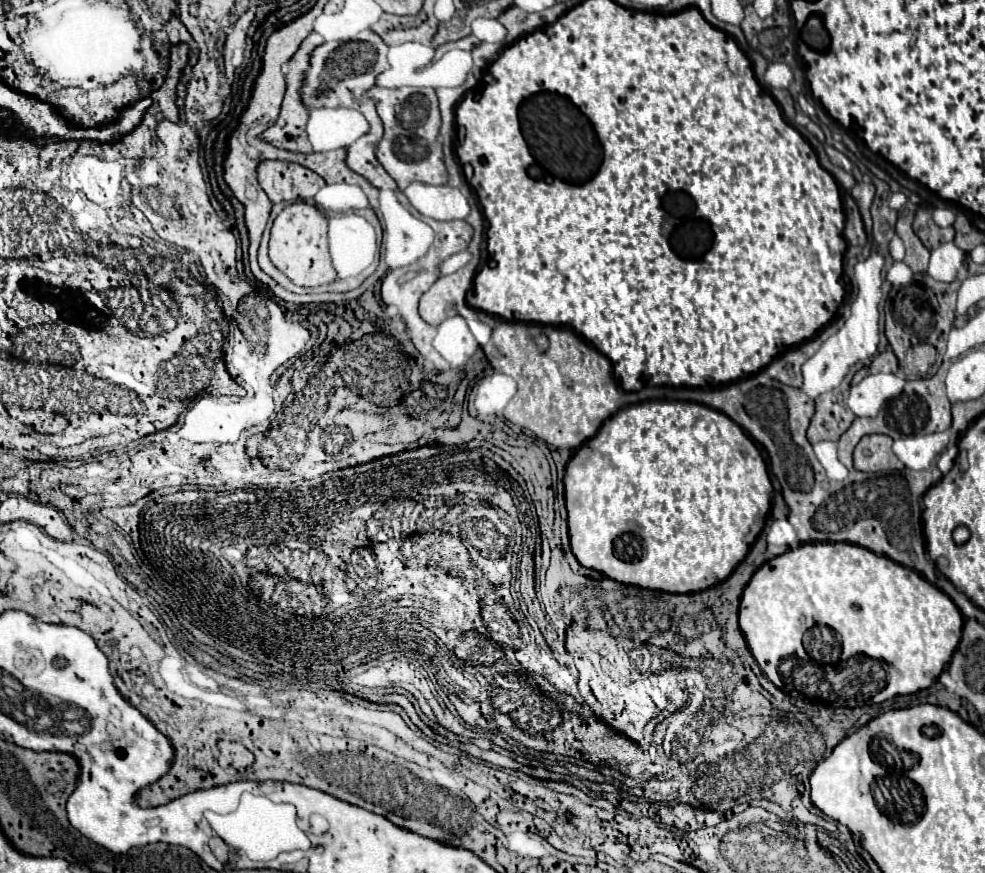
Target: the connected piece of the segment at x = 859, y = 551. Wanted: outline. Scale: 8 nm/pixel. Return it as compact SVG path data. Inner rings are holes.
M812 542L804 544L796 550L790 550L782 556L776 556L774 560L766 562L750 580L742 594L740 602L740 630L746 638L746 644L758 662L760 670L766 674L766 678L780 688L784 694L788 694L796 702L810 702L810 704L822 704L830 708L858 708L866 704L880 704L884 700L890 700L894 696L906 696L916 694L920 690L930 688L936 678L942 674L946 664L950 662L960 634L962 634L962 614L956 610L956 604L936 586L932 586L928 580L924 580L918 572L908 570L896 562L892 562L886 556L874 554L862 546L856 544L830 544L830 542Z

